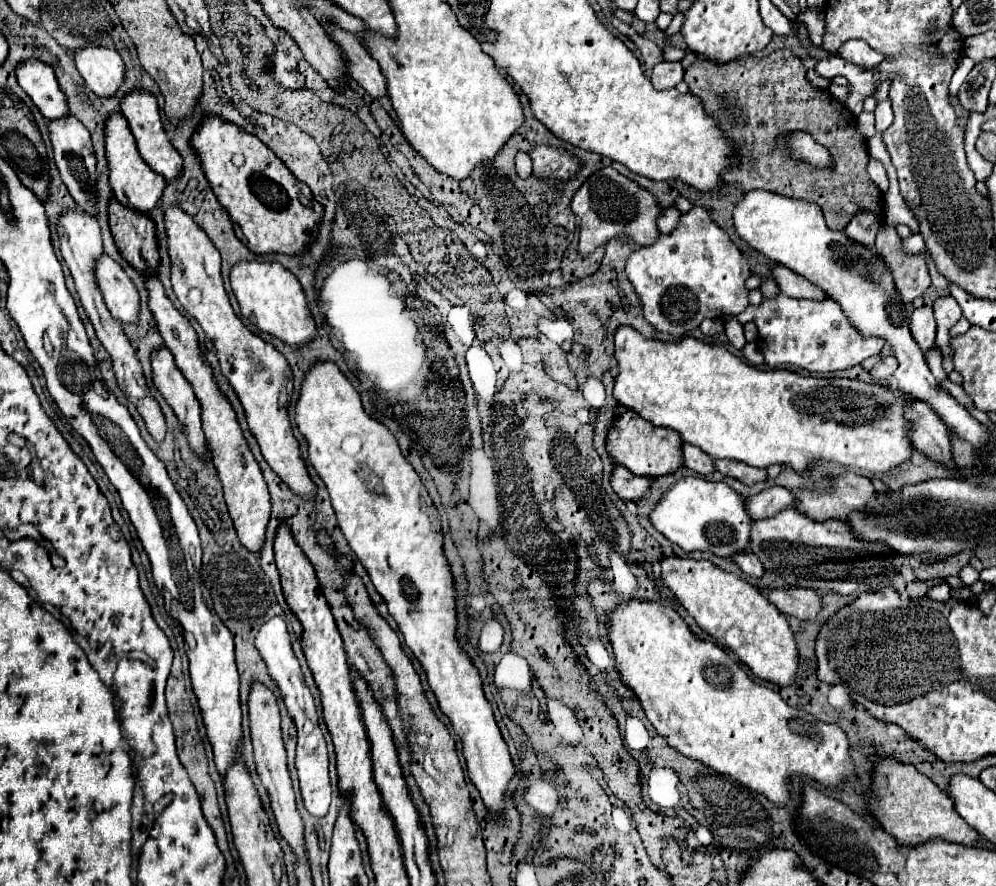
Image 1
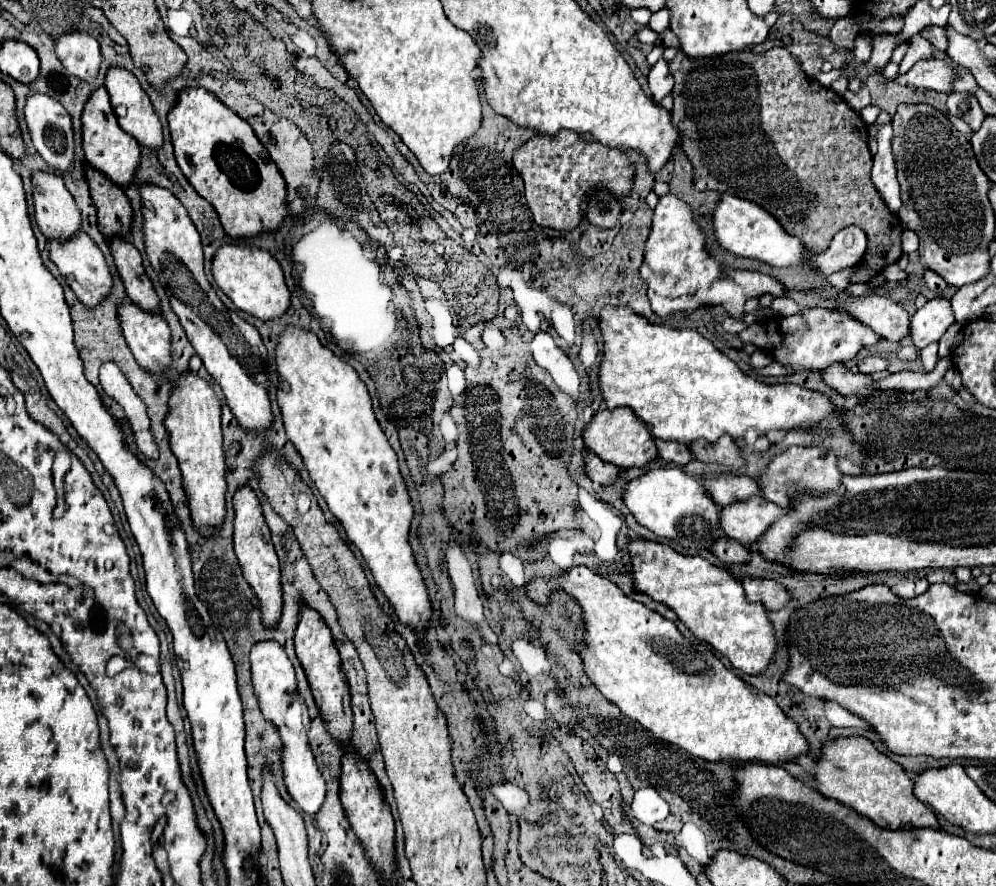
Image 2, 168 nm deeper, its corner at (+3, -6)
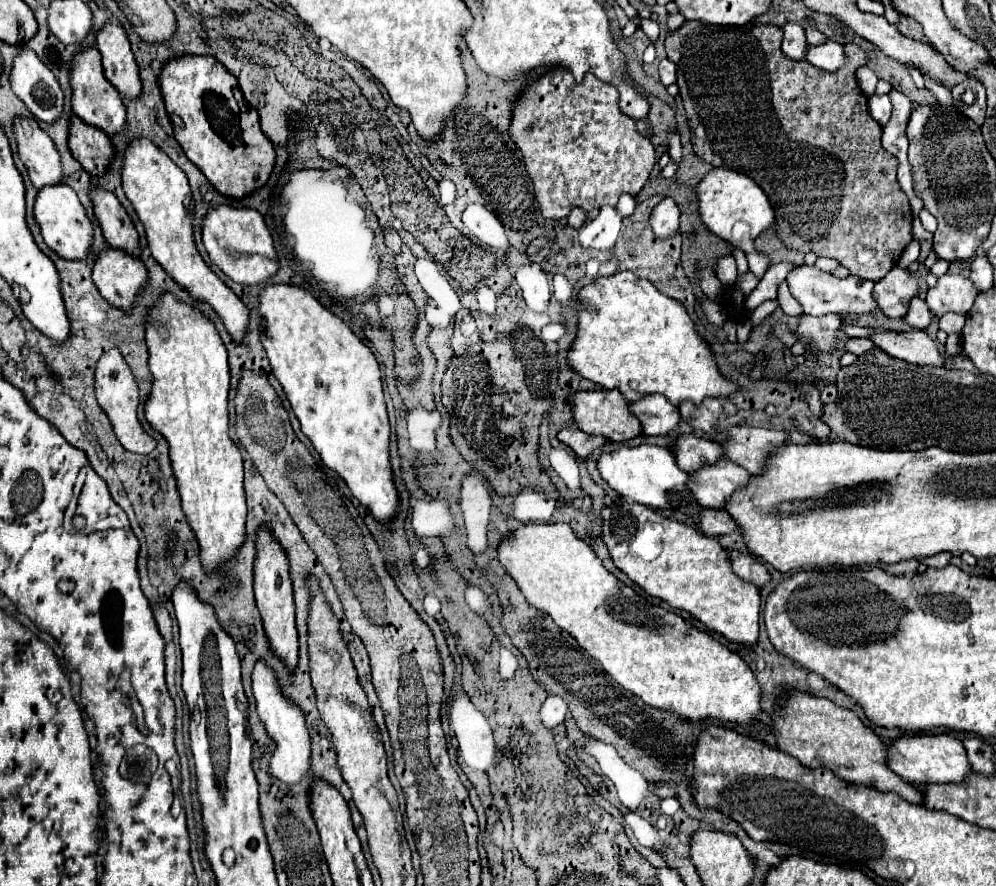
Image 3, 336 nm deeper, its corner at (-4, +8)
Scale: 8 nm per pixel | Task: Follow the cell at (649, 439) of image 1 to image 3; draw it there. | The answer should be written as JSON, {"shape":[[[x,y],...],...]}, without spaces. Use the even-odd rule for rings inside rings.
{"shape":[[[599,390],[599,392],[577,392],[573,398],[573,418],[585,434],[605,436],[613,442],[627,442],[641,436],[643,426],[629,410],[629,402],[617,390]]]}

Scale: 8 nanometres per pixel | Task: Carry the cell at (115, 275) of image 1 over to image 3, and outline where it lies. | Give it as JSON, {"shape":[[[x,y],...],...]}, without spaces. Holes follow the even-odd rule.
{"shape":[[[53,186],[43,188],[37,194],[35,210],[33,210],[45,244],[65,260],[87,260],[93,244],[93,224],[85,214],[83,204],[79,202],[77,194],[69,186]]]}

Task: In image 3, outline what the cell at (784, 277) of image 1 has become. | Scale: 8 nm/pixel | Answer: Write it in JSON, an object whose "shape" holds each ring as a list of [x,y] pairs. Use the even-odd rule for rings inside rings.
{"shape":[[[911,298],[909,304],[907,304],[907,312],[903,316],[903,322],[911,328],[917,328],[917,330],[923,330],[929,326],[929,322],[933,320],[927,304],[919,298]]]}

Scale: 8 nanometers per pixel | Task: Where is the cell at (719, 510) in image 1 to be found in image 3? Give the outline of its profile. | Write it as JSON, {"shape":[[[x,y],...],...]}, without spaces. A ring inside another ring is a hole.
{"shape":[[[643,444],[643,446],[635,446],[635,448],[623,446],[611,454],[601,454],[597,464],[599,464],[599,472],[607,480],[607,484],[613,490],[617,490],[623,498],[627,498],[629,502],[637,502],[637,504],[661,508],[661,510],[671,510],[671,512],[679,510],[679,512],[691,516],[695,522],[701,520],[703,508],[687,486],[689,474],[677,466],[677,458],[669,448],[661,448],[661,446],[653,446],[653,444]]]}

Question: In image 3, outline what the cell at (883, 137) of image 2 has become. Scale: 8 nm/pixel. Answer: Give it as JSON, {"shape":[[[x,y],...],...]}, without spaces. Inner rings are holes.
{"shape":[[[871,96],[869,114],[873,116],[873,120],[877,120],[881,126],[885,126],[893,114],[893,104],[891,104],[889,96]]]}

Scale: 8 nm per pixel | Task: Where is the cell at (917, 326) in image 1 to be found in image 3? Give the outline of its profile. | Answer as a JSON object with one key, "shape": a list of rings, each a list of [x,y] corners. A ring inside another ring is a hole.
{"shape":[[[945,274],[937,280],[935,288],[927,290],[927,306],[933,312],[933,318],[941,318],[947,312],[967,314],[977,296],[977,288],[969,278]]]}

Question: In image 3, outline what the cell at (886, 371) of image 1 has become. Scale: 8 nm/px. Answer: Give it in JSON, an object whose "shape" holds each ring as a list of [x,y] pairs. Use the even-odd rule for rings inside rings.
{"shape":[[[851,338],[851,340],[847,340],[845,348],[847,348],[849,352],[861,356],[863,352],[869,352],[869,350],[873,348],[873,342],[871,342],[869,338]]]}

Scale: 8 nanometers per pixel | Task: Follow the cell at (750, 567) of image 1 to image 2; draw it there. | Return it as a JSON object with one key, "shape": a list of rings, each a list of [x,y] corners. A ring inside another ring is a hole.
{"shape":[[[718,538],[718,542],[714,542],[710,550],[722,564],[744,564],[746,560],[750,560],[750,550],[746,550],[732,538]]]}

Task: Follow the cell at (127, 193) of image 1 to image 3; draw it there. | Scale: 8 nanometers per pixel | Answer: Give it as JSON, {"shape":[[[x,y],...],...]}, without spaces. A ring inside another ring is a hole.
{"shape":[[[87,48],[79,52],[79,56],[73,56],[73,72],[71,72],[71,88],[73,88],[73,112],[79,116],[85,124],[95,126],[103,132],[119,134],[127,126],[127,108],[119,96],[119,92],[113,88],[113,84],[105,78],[103,64],[101,64],[101,54],[97,48]]]}

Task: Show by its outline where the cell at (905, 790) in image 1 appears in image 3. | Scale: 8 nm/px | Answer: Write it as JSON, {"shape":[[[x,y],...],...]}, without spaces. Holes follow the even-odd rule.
{"shape":[[[795,692],[787,698],[783,710],[773,712],[777,746],[795,756],[807,768],[829,768],[837,778],[873,786],[877,792],[895,792],[907,802],[923,804],[923,794],[917,786],[907,784],[897,772],[887,766],[885,742],[865,726],[855,712],[835,706],[829,698]]]}

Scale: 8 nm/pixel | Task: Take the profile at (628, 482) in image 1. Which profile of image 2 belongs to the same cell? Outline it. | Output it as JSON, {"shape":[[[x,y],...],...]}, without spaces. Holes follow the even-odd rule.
{"shape":[[[586,450],[586,456],[584,456],[584,472],[592,482],[606,484],[606,486],[612,486],[614,480],[618,478],[618,468],[614,464],[610,464],[610,462],[600,460],[590,450]]]}

